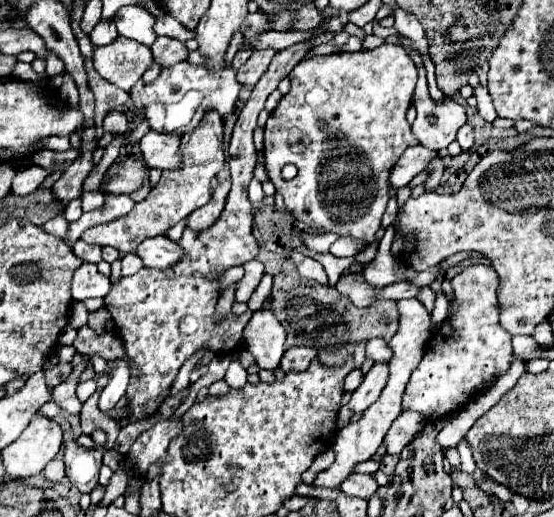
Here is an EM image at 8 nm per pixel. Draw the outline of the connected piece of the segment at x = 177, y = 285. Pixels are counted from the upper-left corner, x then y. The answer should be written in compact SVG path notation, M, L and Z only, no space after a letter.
M312 33L310 39L304 39L284 51L278 51L268 67L268 71L262 75L262 79L256 83L256 87L252 89L250 101L244 105L244 109L240 111L240 117L236 121L232 139L230 139L230 171L232 171L232 189L230 195L226 199L226 207L222 211L222 215L218 217L216 225L210 229L204 229L200 233L194 233L192 229L184 229L182 239L178 241L182 245L182 249L186 251L186 261L180 261L178 265L172 265L170 269L140 269L136 275L132 277L124 277L120 279L116 285L112 285L110 293L106 295L106 309L110 311L114 323L116 323L116 333L120 335L120 339L126 345L126 353L132 361L132 377L130 377L130 385L126 389L130 403L128 407L134 405L144 405L148 401L154 401L158 397L168 397L170 395L170 387L182 367L182 363L186 359L190 359L198 349L210 349L212 353L232 353L238 349L240 341L242 341L242 329L244 325L250 321L252 311L246 311L242 315L234 315L228 313L224 319L216 319L216 303L220 297L220 277L222 271L236 267L236 265L244 265L246 261L254 259L258 255L258 243L252 235L252 203L248 201L248 183L252 179L252 171L256 167L256 149L254 149L254 141L252 141L252 131L256 127L256 119L258 113L264 109L264 101L266 97L278 87L278 83L290 75L290 71L306 57L306 53L312 49L312 39L316 37L316 33Z

